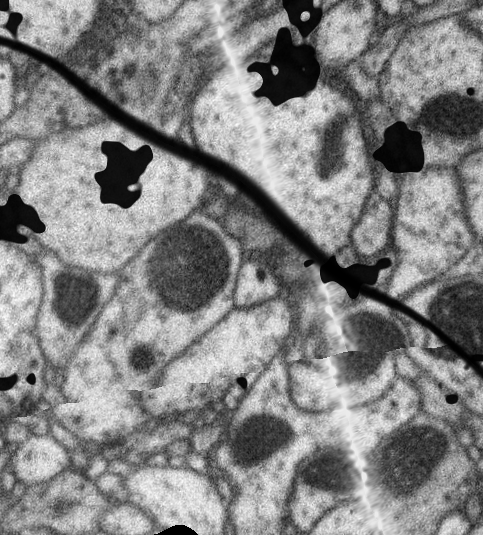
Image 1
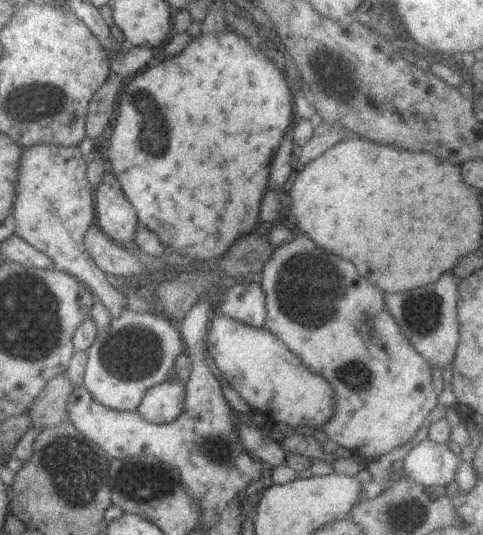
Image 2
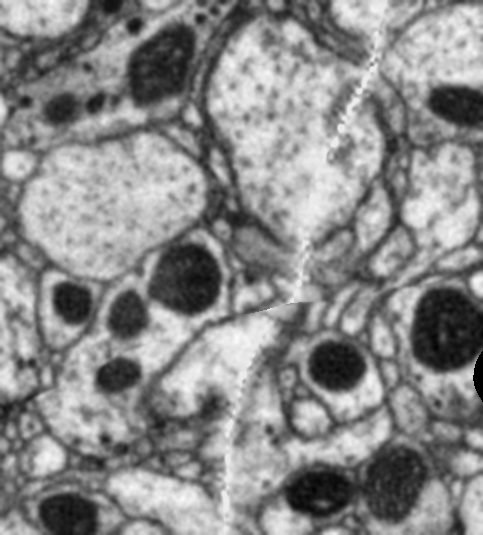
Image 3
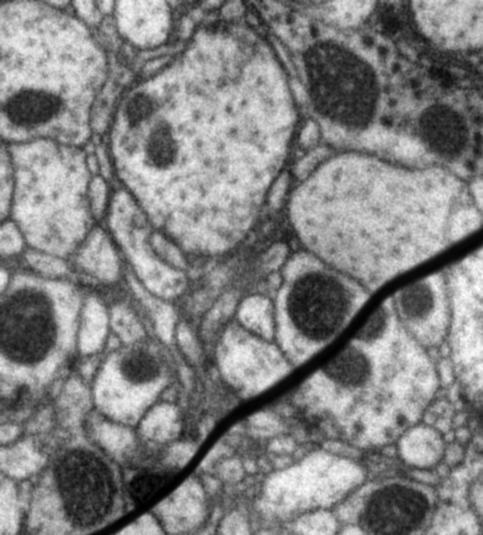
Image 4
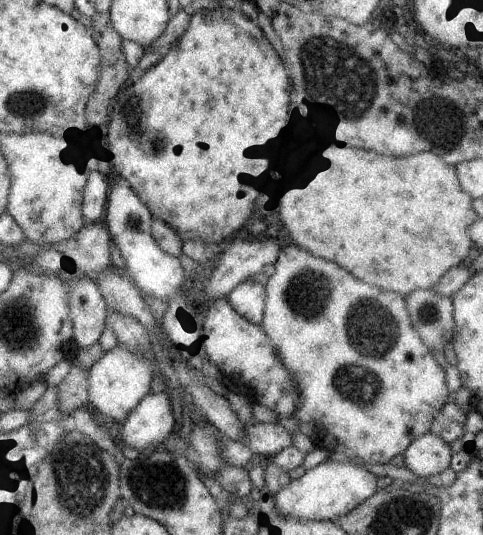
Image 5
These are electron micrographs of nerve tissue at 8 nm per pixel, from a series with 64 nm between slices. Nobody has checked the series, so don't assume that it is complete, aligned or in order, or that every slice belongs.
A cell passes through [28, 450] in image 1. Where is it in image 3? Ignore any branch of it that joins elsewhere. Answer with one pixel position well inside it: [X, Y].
[43, 457]

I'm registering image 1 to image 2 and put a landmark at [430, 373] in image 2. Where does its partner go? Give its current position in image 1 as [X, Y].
[64, 361]

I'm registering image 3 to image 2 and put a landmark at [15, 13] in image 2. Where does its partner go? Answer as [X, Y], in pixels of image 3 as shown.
[477, 15]

